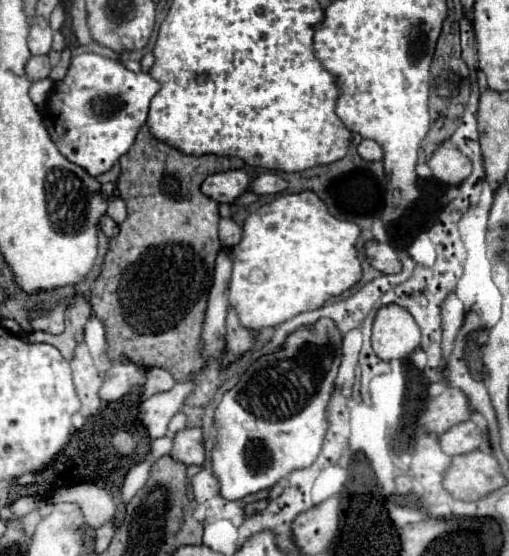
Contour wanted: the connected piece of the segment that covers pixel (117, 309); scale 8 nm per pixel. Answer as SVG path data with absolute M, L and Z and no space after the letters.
M148 126L140 128L136 142L120 158L120 178L116 188L120 198L126 202L128 218L118 224L120 232L110 240L110 248L104 256L100 276L92 284L90 304L94 298L94 314L108 328L110 356L120 360L128 356L134 364L148 366L150 362L160 362L162 368L176 368L176 380L184 382L192 374L196 376L204 366L206 358L202 354L202 326L208 306L208 292L212 286L214 260L220 250L218 240L218 204L200 192L202 182L210 174L228 172L230 168L244 168L240 158L226 156L188 156L188 154L168 154L178 152L174 146L160 142L152 136Z

